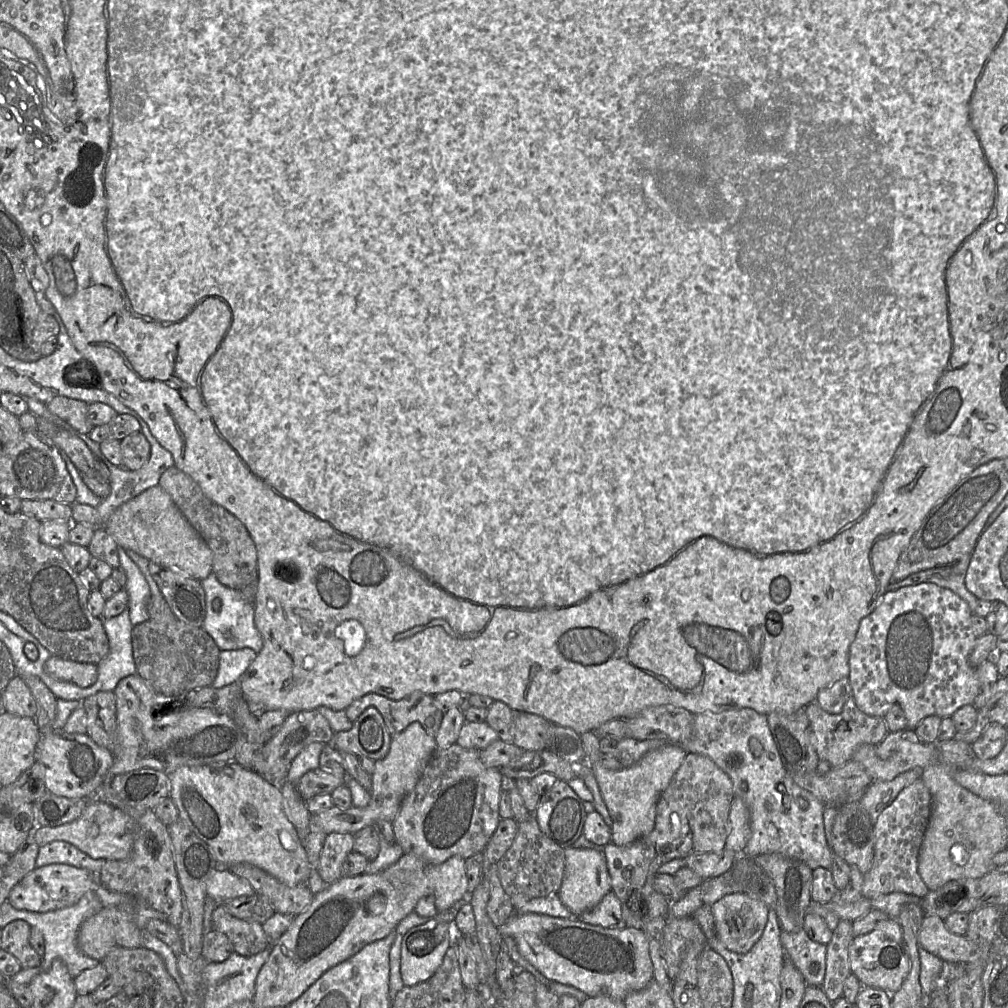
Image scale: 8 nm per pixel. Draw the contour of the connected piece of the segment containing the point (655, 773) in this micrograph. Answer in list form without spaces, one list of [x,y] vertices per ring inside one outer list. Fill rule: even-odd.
[[[586,732],[580,735],[580,739],[586,753],[586,761],[597,781],[612,821],[610,843],[616,846],[625,846],[648,835],[655,825],[657,802],[683,763],[687,754],[685,750],[679,745],[666,743],[646,753],[635,764],[612,771],[601,764],[603,754],[599,747],[600,738],[594,732]]]

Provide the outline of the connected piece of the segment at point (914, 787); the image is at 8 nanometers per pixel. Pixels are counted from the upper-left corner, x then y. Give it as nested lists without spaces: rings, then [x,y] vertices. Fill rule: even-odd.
[[[922,778],[904,787],[897,797],[880,813],[873,825],[873,861],[868,872],[863,874],[862,897],[872,899],[882,894],[902,892],[922,899],[930,890],[918,873],[918,855],[931,813],[931,795]]]

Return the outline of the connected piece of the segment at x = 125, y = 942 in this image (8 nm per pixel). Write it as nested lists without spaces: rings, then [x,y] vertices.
[[[108,906],[85,920],[77,936],[80,951],[101,961],[113,948],[140,948],[142,930],[129,909]]]

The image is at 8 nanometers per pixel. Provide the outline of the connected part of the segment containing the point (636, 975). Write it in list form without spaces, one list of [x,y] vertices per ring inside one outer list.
[[[527,913],[513,914],[498,927],[502,936],[514,939],[520,955],[547,980],[575,987],[588,997],[608,996],[617,1000],[648,986],[654,980],[654,969],[649,954],[649,941],[643,930],[636,928],[604,928],[575,919],[553,918]]]

